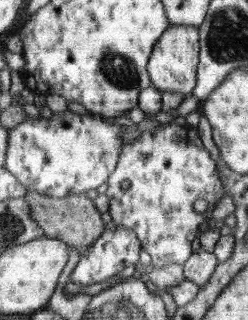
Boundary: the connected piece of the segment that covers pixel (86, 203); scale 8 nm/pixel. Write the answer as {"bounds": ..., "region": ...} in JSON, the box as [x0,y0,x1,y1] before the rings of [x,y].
{"bounds":[25,190,108,252],"region":[[[27,190],[25,201],[29,204],[31,217],[43,229],[47,238],[64,241],[68,246],[75,247],[78,252],[86,252],[108,227],[103,224],[102,213],[95,207],[94,200],[87,198],[84,193],[56,198]]]}

